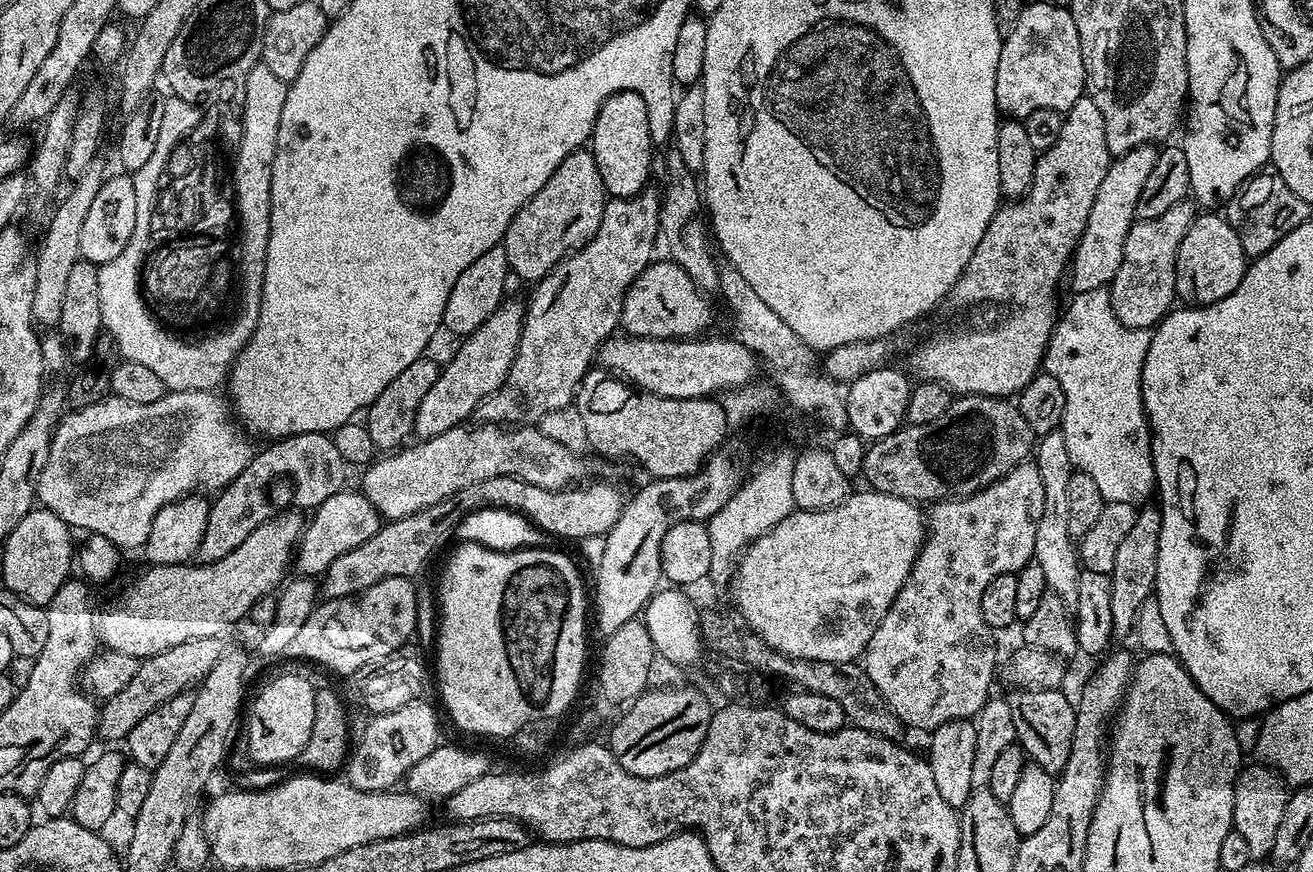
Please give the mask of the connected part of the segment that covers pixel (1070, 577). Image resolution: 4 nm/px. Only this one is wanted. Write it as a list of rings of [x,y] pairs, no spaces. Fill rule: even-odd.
[[[1057,430],[1039,437],[1034,448],[1034,463],[1038,466],[1038,474],[1042,474],[1042,491],[1046,498],[1042,502],[1042,518],[1038,518],[1038,534],[1034,534],[1034,563],[1042,566],[1049,592],[1058,594],[1064,604],[1075,606],[1082,565],[1078,559],[1077,545],[1070,534],[1070,497],[1066,490],[1074,469],[1066,450],[1063,431]]]

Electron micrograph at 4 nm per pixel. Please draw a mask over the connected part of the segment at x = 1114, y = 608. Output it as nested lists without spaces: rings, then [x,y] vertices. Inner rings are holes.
[[[1144,506],[1137,511],[1134,526],[1122,538],[1114,557],[1114,570],[1108,573],[1110,578],[1110,614],[1112,615],[1113,637],[1120,638],[1133,631],[1136,615],[1142,609],[1142,602],[1153,595],[1158,574],[1158,538],[1162,530],[1162,518],[1159,507]]]

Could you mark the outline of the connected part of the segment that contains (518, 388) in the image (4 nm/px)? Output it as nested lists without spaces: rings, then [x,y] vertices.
[[[651,190],[642,191],[637,196],[609,199],[604,205],[604,217],[592,241],[584,245],[583,248],[577,248],[575,252],[565,256],[549,276],[544,277],[543,280],[535,285],[536,293],[533,294],[532,301],[529,299],[526,304],[527,312],[524,317],[524,329],[522,330],[522,338],[518,342],[518,354],[514,354],[514,366],[510,366],[510,374],[506,374],[506,382],[502,382],[500,389],[477,406],[474,413],[475,419],[478,418],[477,421],[491,422],[497,426],[528,426],[533,422],[538,422],[544,415],[548,415],[552,411],[562,410],[573,403],[578,389],[585,383],[584,375],[588,372],[588,363],[591,360],[593,363],[597,359],[600,345],[620,328],[620,315],[622,314],[624,295],[628,288],[632,287],[633,282],[641,279],[642,274],[649,271],[650,265],[653,263],[654,255],[652,256],[652,251],[655,250],[656,240],[658,244],[658,237],[661,235],[660,202],[661,197],[657,193],[655,196]]]

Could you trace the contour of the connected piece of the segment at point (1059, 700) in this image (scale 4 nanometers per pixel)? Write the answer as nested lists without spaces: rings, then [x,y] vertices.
[[[1016,690],[1010,696],[1014,730],[1025,757],[1042,770],[1058,774],[1066,766],[1066,758],[1072,753],[1072,739],[1076,725],[1076,709],[1060,690]]]

